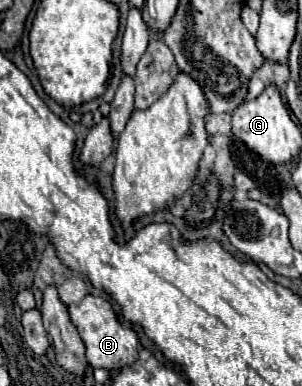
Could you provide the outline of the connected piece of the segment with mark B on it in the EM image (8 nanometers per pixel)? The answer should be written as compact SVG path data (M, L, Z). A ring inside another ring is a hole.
M87 294L79 304L69 304L71 322L77 326L85 348L87 348L87 362L91 368L105 368L105 370L119 370L125 364L133 364L137 360L137 348L139 348L139 336L131 326L123 326L123 322L117 318L117 312L113 310L111 302Z

